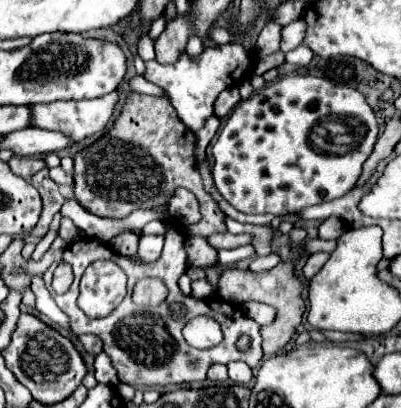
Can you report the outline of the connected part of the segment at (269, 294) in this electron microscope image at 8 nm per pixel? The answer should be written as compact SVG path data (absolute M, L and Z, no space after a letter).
M281 262L275 268L271 268L267 272L257 272L257 274L249 272L249 270L225 270L219 278L217 292L219 292L219 298L233 302L233 304L245 304L249 300L255 300L255 302L265 302L265 304L271 304L277 308L275 322L271 326L263 328L263 354L265 356L273 356L285 348L285 344L295 334L295 330L301 322L301 316L305 312L305 302L301 298L303 284L295 282L291 262Z

